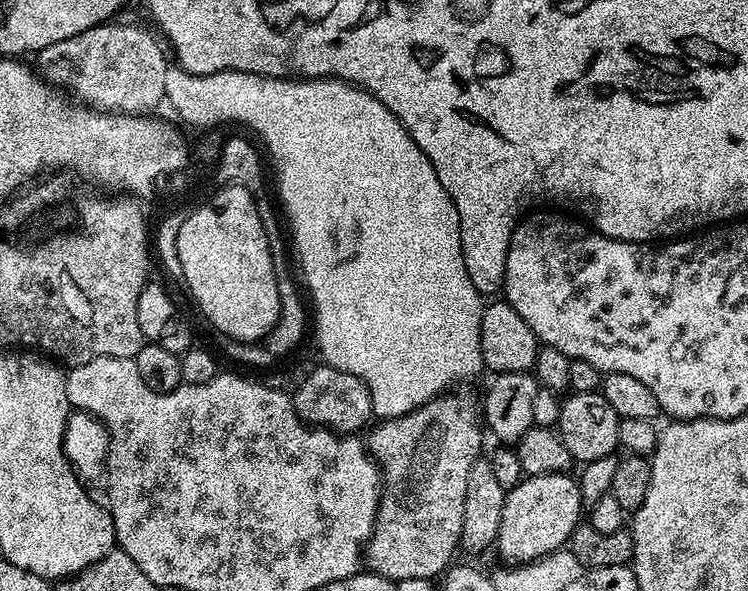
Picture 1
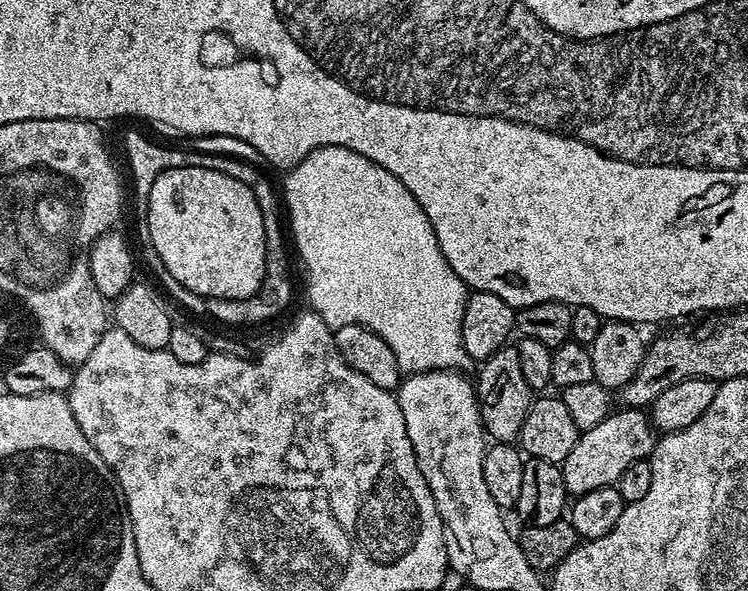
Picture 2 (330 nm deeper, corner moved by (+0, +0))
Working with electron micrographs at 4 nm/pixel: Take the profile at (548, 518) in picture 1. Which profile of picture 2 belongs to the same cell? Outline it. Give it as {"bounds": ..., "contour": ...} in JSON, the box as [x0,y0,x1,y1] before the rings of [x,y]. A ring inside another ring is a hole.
{"bounds":[562,407,657,498],"contour":[[[621,407],[598,422],[594,430],[581,432],[574,442],[574,450],[566,454],[562,465],[562,478],[569,497],[575,498],[590,490],[613,487],[630,462],[651,457],[657,439],[649,417],[639,408]]]}

